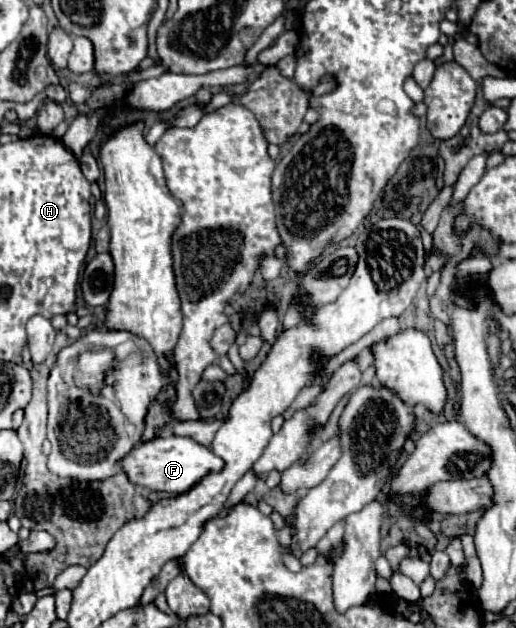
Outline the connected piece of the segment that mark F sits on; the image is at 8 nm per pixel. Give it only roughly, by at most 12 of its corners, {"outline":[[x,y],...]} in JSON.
{"outline":[[191,438],[137,444],[131,484],[181,494],[223,460]]}

